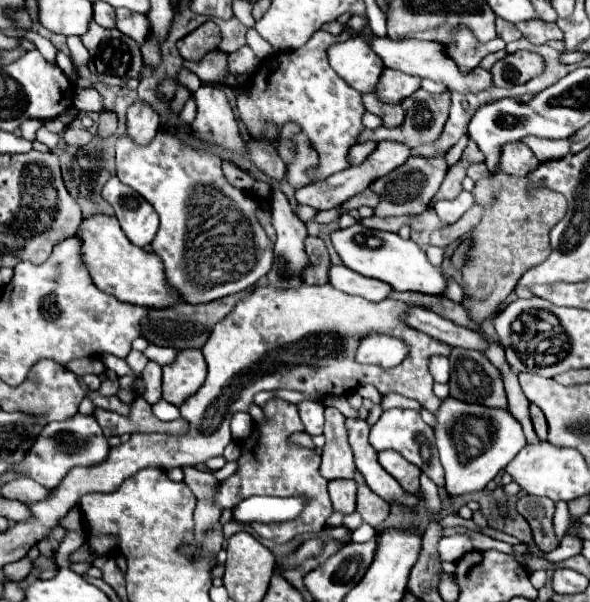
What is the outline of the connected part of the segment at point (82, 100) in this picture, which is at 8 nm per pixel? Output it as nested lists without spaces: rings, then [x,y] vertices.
[[[76,89],[72,105],[80,113],[94,113],[102,109],[102,97],[94,89]]]

